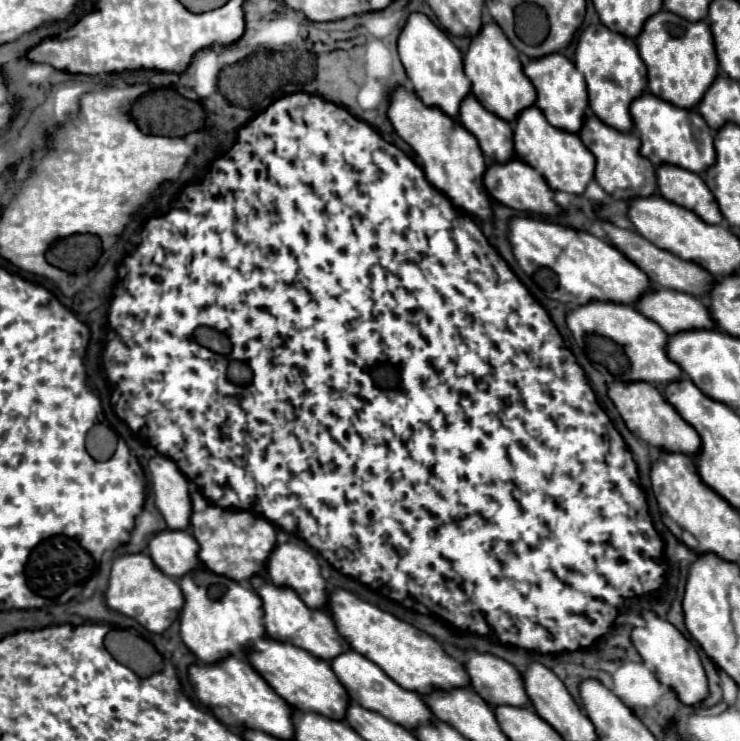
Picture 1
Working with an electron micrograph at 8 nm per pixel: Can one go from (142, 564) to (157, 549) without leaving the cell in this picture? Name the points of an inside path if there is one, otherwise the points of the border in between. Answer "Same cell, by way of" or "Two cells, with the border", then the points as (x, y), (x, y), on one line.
Two cells, with the border (146, 551), (152, 558), (154, 565), (162, 573), (165, 573), (168, 577), (178, 579)

